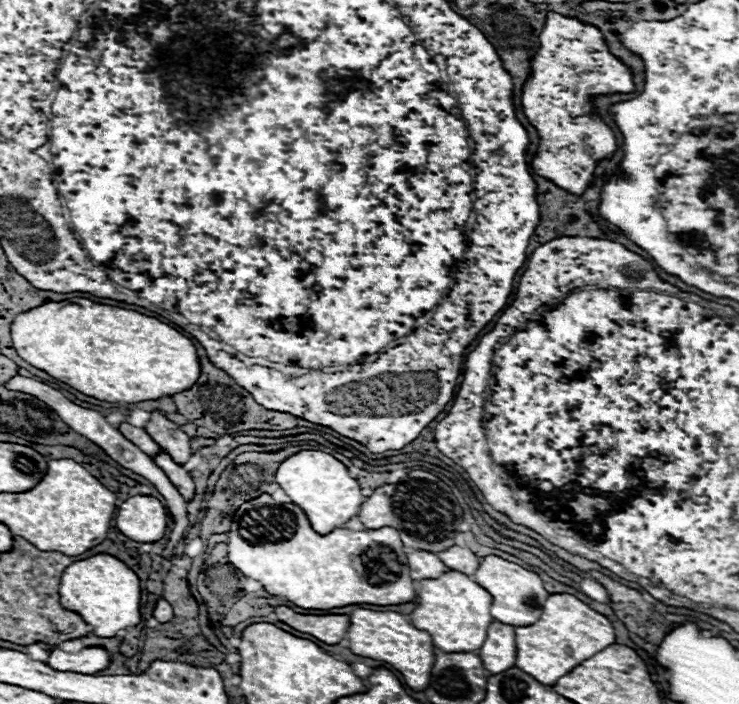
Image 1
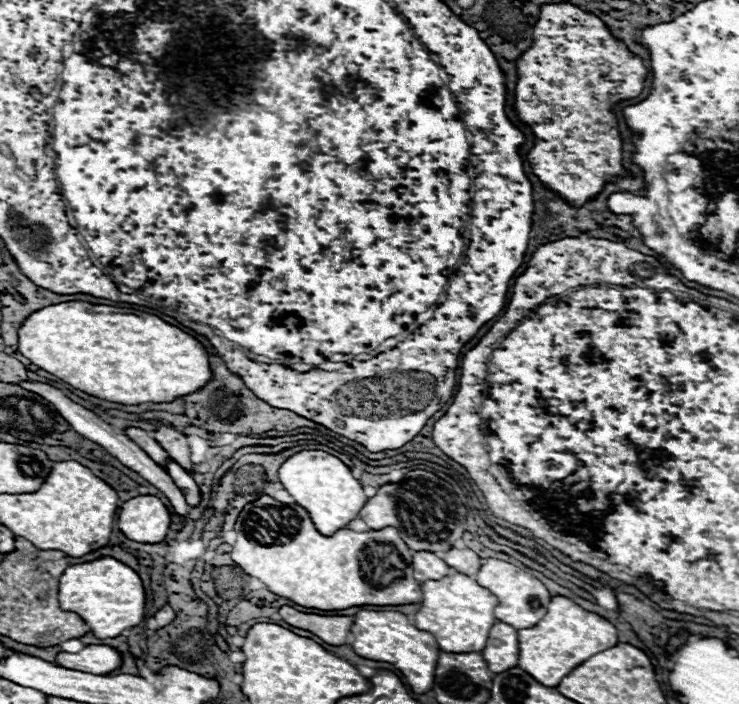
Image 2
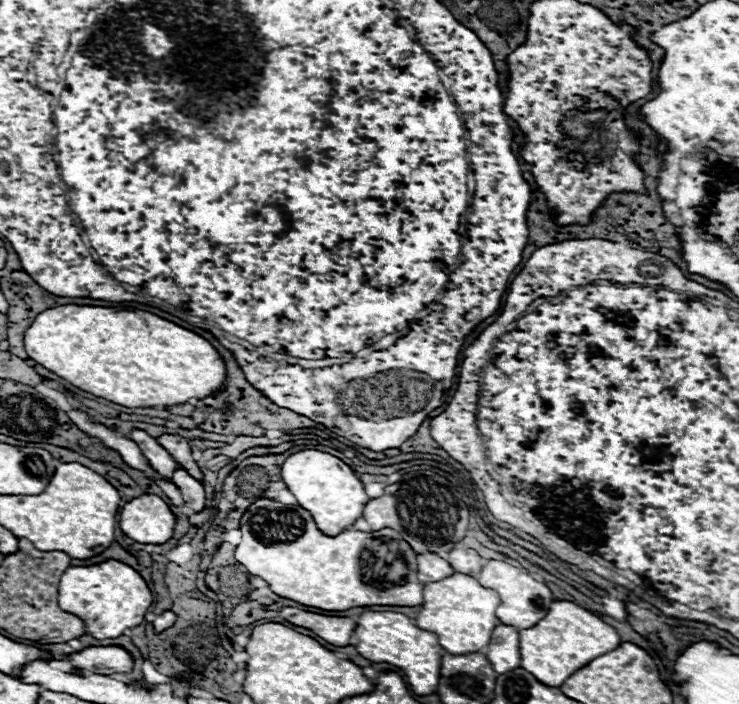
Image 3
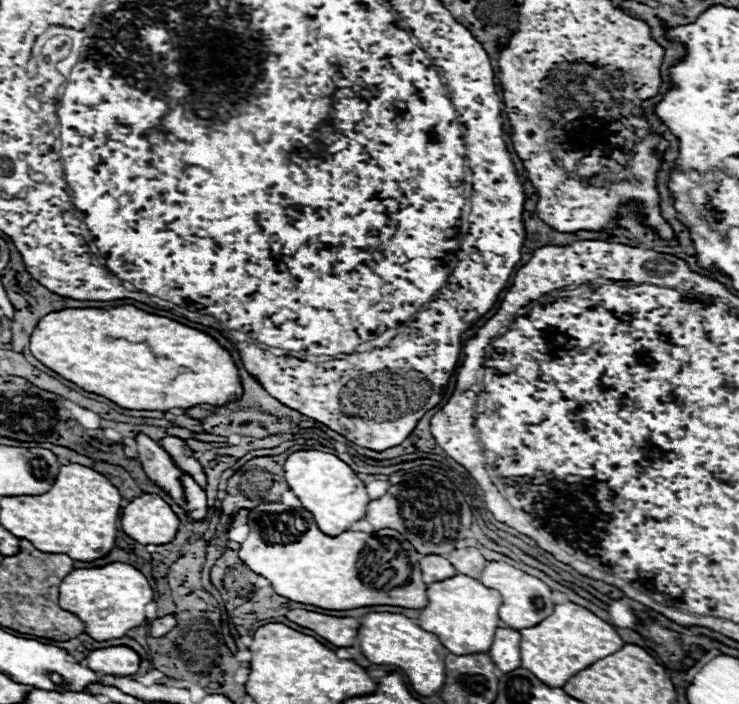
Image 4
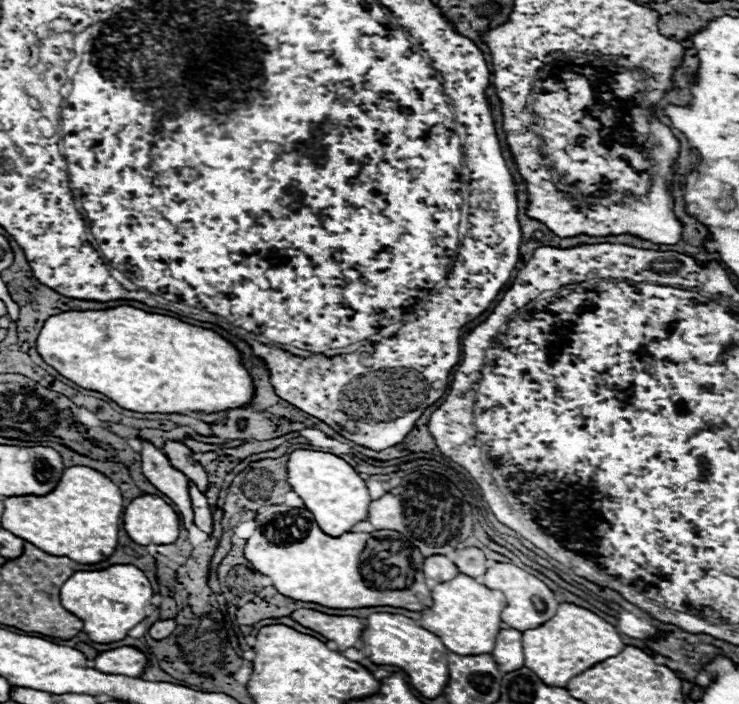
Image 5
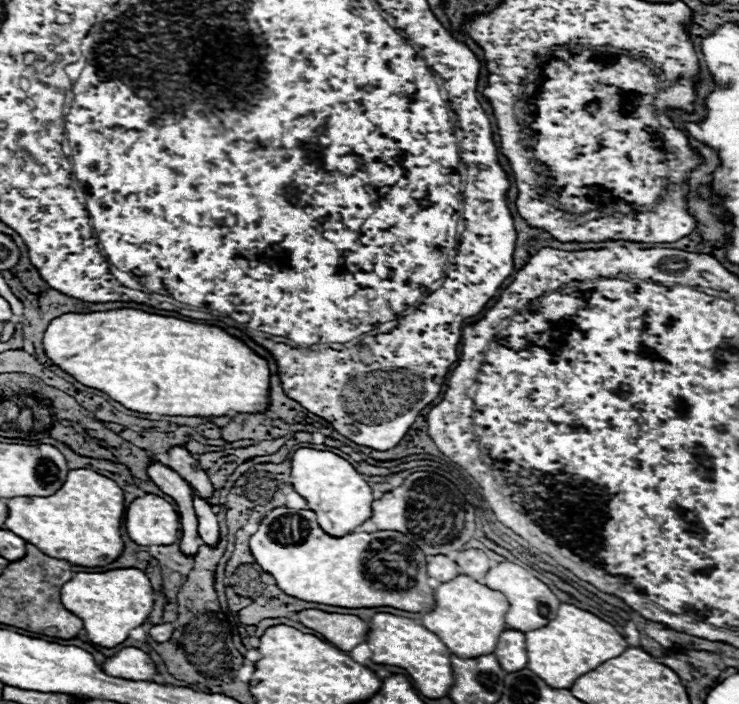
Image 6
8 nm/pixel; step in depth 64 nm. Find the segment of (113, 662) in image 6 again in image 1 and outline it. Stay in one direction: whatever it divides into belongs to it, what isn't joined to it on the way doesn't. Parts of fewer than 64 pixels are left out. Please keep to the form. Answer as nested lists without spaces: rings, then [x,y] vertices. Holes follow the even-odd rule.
[[[90,646],[82,648],[80,652],[66,652],[60,648],[54,648],[46,660],[50,668],[56,668],[58,672],[80,672],[80,674],[96,674],[98,670],[104,670],[110,664],[110,658],[106,650]]]

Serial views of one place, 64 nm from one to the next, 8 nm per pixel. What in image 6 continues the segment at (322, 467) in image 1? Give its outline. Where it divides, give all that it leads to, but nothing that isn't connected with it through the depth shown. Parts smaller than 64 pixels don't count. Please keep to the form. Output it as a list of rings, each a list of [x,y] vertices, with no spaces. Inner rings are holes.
[[[300,448],[290,456],[290,474],[290,484],[308,502],[308,508],[316,514],[316,520],[326,534],[336,538],[346,536],[372,516],[372,490],[364,476],[344,458],[326,450]]]

